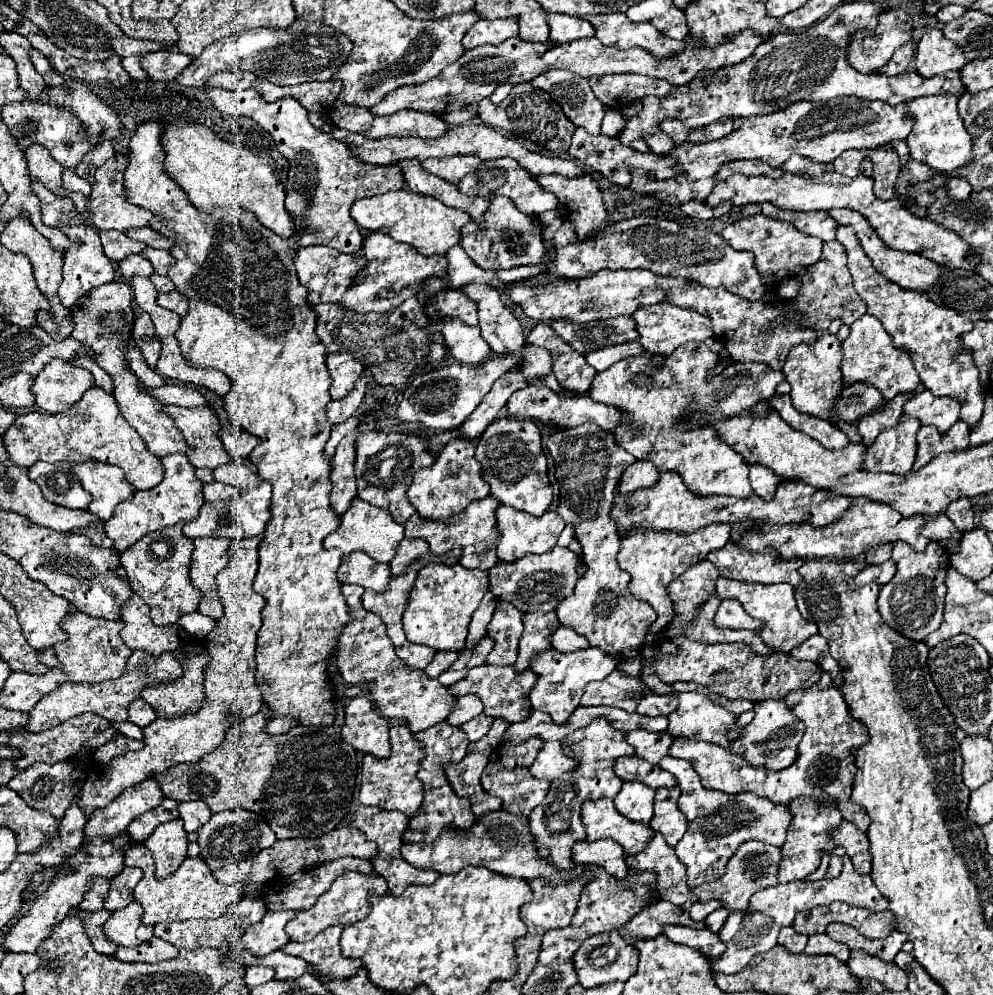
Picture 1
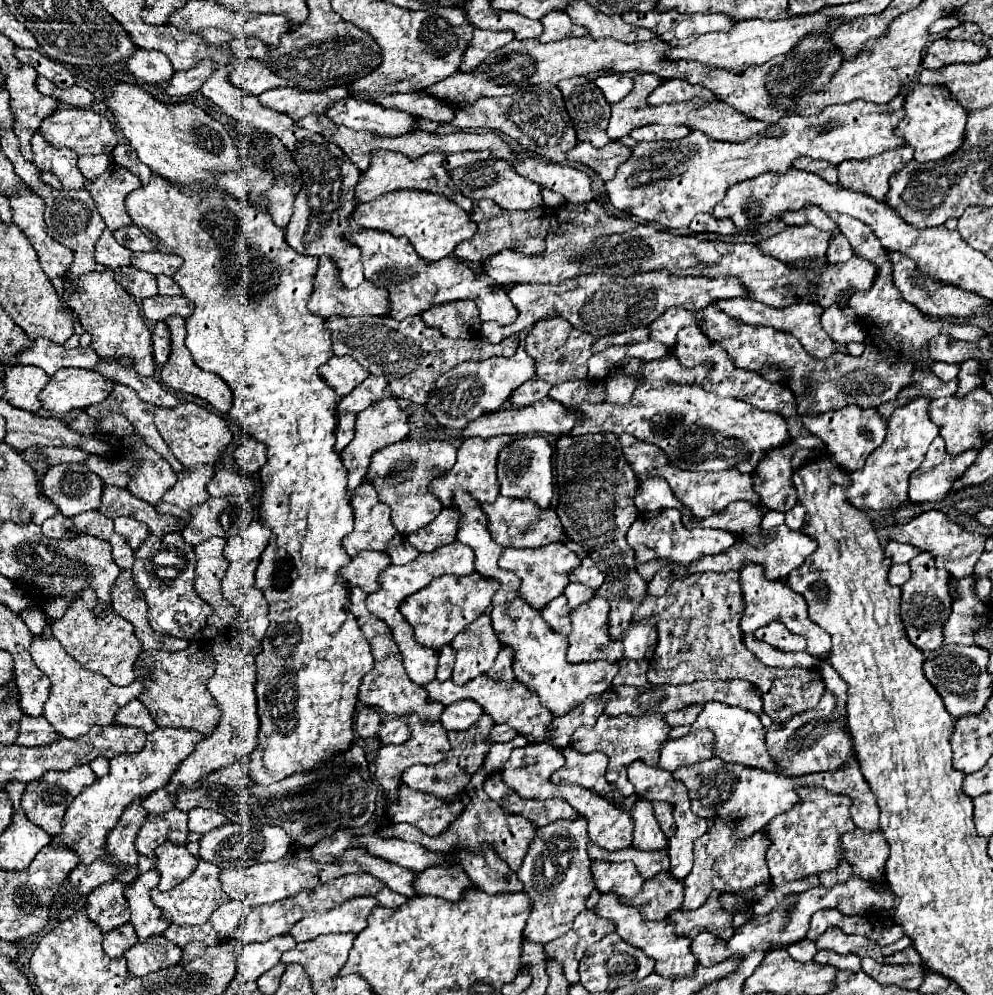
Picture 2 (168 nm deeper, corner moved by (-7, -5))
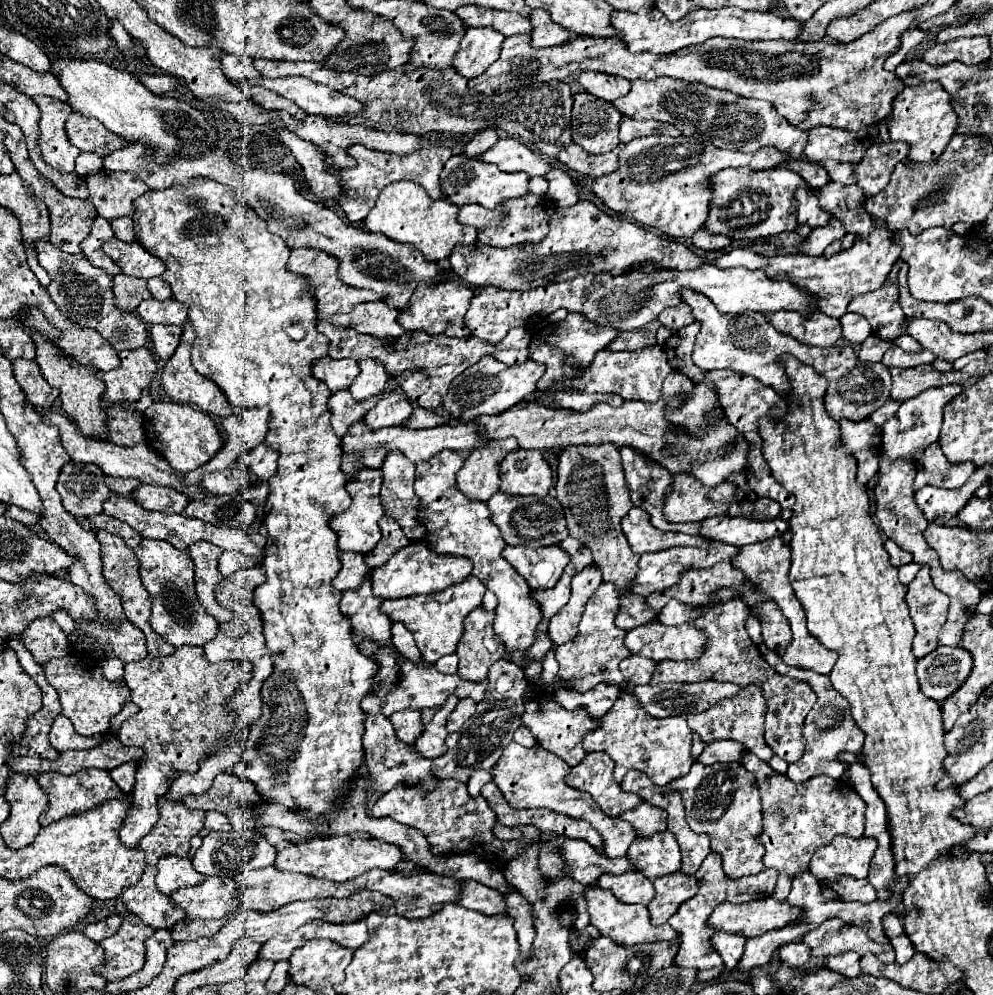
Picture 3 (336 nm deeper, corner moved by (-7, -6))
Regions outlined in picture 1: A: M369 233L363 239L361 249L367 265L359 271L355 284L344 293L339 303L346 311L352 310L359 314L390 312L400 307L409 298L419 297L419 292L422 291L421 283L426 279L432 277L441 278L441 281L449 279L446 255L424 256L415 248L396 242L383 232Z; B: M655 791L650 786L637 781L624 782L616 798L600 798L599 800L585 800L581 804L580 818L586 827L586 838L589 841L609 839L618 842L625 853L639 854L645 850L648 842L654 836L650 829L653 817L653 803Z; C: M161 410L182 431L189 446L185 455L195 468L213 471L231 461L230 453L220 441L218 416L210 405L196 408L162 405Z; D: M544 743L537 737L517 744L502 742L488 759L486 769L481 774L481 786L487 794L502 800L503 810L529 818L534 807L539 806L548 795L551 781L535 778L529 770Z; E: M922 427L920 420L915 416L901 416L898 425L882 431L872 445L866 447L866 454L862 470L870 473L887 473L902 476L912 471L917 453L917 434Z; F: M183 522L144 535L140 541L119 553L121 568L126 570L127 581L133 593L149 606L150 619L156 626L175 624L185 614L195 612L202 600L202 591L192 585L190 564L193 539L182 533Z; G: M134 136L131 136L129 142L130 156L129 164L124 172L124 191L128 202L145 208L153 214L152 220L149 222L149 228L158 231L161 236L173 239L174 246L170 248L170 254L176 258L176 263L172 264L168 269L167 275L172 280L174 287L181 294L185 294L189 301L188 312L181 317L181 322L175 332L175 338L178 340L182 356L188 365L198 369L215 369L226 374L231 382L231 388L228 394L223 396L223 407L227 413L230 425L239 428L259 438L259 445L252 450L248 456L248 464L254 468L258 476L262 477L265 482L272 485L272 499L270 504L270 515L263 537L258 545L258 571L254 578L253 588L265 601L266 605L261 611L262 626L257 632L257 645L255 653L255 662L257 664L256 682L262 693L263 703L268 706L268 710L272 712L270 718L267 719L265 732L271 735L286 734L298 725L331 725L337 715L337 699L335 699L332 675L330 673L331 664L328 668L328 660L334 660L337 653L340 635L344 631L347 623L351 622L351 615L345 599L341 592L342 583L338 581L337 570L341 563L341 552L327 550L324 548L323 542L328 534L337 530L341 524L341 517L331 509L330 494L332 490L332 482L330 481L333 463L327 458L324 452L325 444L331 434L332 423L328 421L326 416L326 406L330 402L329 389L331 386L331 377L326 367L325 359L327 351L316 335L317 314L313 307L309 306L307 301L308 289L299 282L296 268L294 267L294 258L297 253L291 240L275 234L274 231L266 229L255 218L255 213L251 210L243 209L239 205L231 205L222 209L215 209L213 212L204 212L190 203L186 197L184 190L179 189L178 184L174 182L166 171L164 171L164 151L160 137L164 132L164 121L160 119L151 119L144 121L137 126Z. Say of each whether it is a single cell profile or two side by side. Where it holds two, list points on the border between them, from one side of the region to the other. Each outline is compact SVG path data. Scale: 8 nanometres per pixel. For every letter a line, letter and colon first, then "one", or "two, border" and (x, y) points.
A: one
B: two, border (613, 799), (615, 807), (623, 816), (631, 821), (640, 821), (648, 825)
C: one
D: one
E: one
F: one
G: one

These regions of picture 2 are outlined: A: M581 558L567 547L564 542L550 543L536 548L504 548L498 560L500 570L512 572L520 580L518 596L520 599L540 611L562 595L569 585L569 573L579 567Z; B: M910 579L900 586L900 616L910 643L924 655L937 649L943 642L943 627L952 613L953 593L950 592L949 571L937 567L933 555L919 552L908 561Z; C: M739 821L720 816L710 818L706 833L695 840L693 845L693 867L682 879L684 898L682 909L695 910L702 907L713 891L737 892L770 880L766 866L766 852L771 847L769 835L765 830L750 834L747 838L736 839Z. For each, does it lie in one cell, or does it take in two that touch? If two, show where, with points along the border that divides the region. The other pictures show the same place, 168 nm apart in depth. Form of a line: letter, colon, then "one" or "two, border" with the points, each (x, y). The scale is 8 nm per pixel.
A: one
B: one
C: one

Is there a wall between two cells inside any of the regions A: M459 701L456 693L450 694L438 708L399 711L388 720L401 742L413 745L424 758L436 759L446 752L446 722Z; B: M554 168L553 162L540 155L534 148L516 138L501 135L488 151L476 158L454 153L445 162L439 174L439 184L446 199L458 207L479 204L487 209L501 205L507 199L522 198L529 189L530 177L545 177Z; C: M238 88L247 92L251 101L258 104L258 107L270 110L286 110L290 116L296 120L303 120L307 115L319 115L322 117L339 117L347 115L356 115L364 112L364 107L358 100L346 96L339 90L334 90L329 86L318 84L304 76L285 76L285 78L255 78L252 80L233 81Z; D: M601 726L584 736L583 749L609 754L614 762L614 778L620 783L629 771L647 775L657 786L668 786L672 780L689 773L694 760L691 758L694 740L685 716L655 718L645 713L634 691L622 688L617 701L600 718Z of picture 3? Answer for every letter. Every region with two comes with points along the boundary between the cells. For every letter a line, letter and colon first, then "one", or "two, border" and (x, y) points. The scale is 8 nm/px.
A: two, border (421, 711), (420, 716), (423, 730), (411, 744)
B: two, border (476, 158), (493, 163), (503, 171), (523, 171), (529, 177)
C: two, border (247, 92), (254, 85), (261, 85), (290, 99), (302, 111), (308, 114)
D: one

